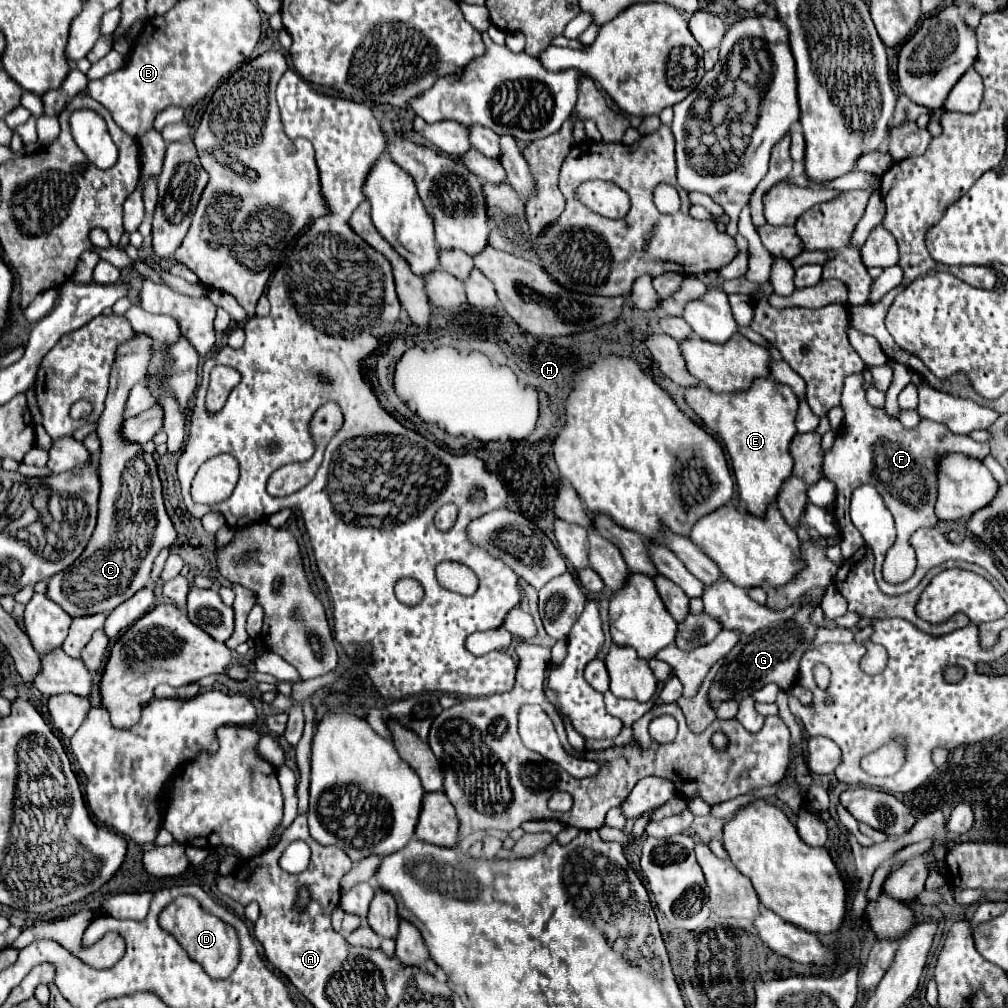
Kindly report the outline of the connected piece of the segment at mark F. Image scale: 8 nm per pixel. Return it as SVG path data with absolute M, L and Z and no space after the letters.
M849 374L845 378L841 392L841 408L845 412L845 424L837 432L833 448L825 452L823 474L837 486L837 502L835 502L837 506L833 514L837 518L837 526L843 538L841 540L843 558L851 558L863 546L861 534L849 518L851 494L855 488L871 484L885 500L885 506L889 508L897 524L899 540L893 544L891 550L899 550L901 566L913 566L913 548L909 544L911 534L919 528L935 528L939 524L939 518L935 516L935 502L937 502L937 470L941 458L951 452L959 452L969 458L983 460L989 454L989 444L975 442L969 436L953 434L947 426L927 418L923 418L919 426L911 430L903 428L899 420L889 418L881 408L869 406L861 374Z

